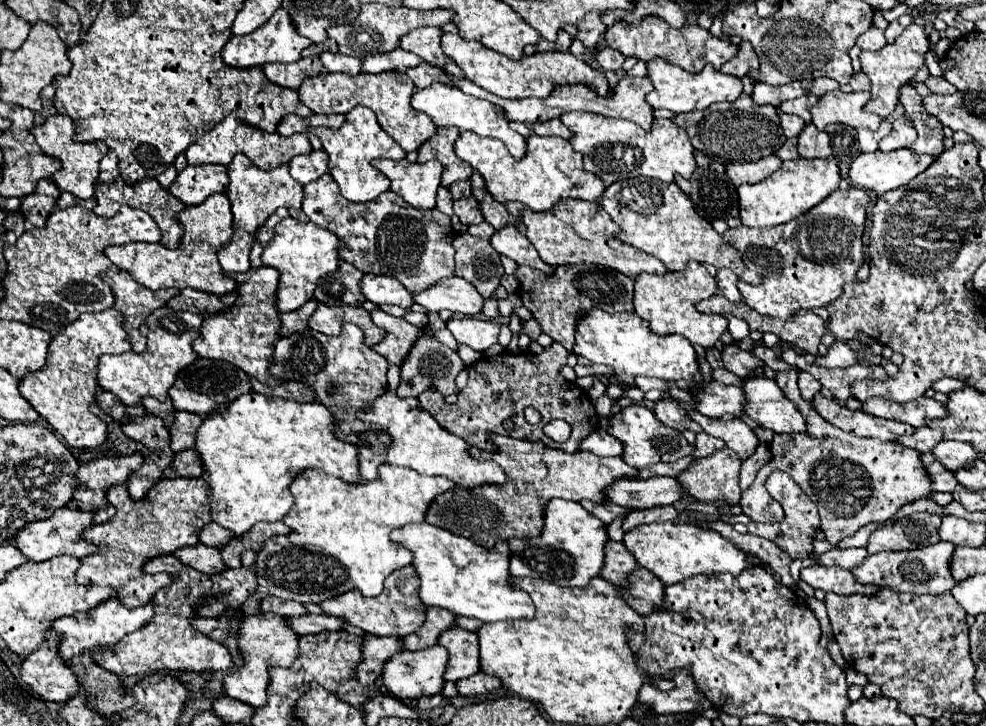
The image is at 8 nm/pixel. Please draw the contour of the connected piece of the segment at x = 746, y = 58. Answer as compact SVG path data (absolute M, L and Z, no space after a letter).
M743 40L739 44L739 52L729 62L725 62L719 70L725 74L733 74L737 78L743 78L751 70L759 70L759 58L757 58L755 50L751 48L751 44L747 40Z

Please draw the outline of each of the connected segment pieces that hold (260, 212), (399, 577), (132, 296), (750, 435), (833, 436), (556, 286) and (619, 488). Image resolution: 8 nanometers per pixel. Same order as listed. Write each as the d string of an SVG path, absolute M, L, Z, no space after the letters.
M235 154L229 168L229 188L227 196L231 200L233 210L233 240L221 248L221 266L227 274L237 274L249 270L249 252L253 248L253 240L257 230L265 224L265 220L277 210L277 208L301 209L303 200L303 186L291 178L289 164L283 164L275 170L261 170L251 164L245 154Z
M413 566L401 568L393 572L385 580L385 590L377 598L365 598L361 592L345 592L345 596L337 596L333 600L327 600L321 604L325 614L343 618L347 624L353 624L373 636L409 636L411 632L417 632L421 624L425 622L425 610L427 606L419 598L419 576Z
M119 272L109 276L107 282L111 284L117 296L117 310L125 314L125 328L133 342L133 352L145 352L147 338L141 334L141 324L149 316L149 312L167 306L167 302L179 294L179 290L165 288L161 292L149 292L149 288L137 284L129 272Z
M695 410L689 412L689 416L707 434L711 434L715 438L721 438L727 444L727 448L735 450L741 456L741 460L747 460L755 452L755 448L759 446L757 434L743 420L739 420L739 418L723 422L723 420L717 420L717 418L707 418L707 416L703 416L703 414L695 412Z
M793 368L785 372L777 372L775 382L781 386L785 396L789 396L789 400L795 400L801 412L809 416L809 432L777 434L769 444L773 452L773 460L759 470L755 482L741 496L743 514L749 516L753 522L781 522L784 518L782 507L774 503L765 488L765 480L775 470L787 472L799 484L799 488L811 498L811 502L819 508L821 530L827 542L831 544L837 544L847 536L853 536L865 524L885 522L901 506L915 502L919 498L929 498L933 494L931 490L933 480L921 462L921 452L913 448L905 448L897 442L859 438L829 424L817 414L811 402L801 398L797 386L797 370Z
M573 264L573 266L557 266L553 276L547 276L539 270L531 270L525 266L519 266L515 272L519 278L519 296L523 300L523 306L531 310L535 320L541 324L543 332L549 334L555 342L563 344L569 352L573 352L575 346L575 332L577 322L583 314L599 308L609 314L615 312L633 312L633 286L635 280L627 278L621 272L601 268L595 264Z
M677 478L619 480L609 488L609 502L631 510L675 504L685 496L687 494L683 490L683 484Z

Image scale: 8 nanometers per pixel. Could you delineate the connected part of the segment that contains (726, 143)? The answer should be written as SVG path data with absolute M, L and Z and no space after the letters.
M741 94L737 102L733 102L727 110L707 108L703 112L685 112L677 114L675 122L685 128L689 134L689 140L695 150L707 154L709 158L721 162L721 164L735 164L735 162L755 162L765 156L775 154L785 142L785 134L779 120L779 110L775 106L759 106L753 102L749 94Z

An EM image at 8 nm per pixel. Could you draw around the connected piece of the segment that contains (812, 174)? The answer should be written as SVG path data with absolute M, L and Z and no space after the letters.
M797 158L791 162L783 162L773 176L765 178L761 184L753 186L741 186L737 188L739 194L739 218L745 226L757 226L757 228L767 228L767 226L779 226L783 222L789 222L821 200L825 200L833 190L839 188L841 174L837 160L825 158L825 160L805 160Z

